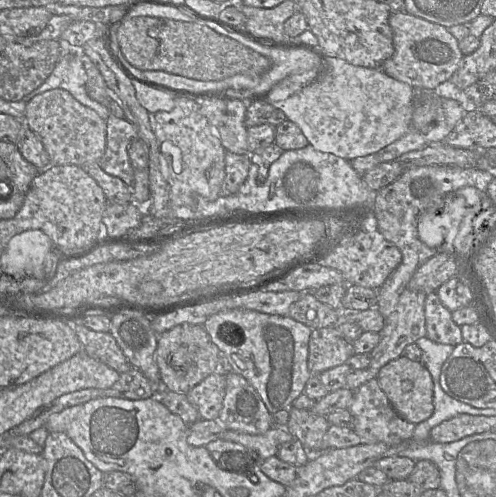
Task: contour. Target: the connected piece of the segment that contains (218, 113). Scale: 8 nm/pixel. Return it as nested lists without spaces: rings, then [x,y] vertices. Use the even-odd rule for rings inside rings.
[[[217,95],[210,99],[198,96],[197,103],[224,149],[234,154],[248,154],[248,128],[244,123],[247,101]]]

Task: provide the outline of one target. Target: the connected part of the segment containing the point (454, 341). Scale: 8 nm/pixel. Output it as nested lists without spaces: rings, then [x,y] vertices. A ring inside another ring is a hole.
[[[437,292],[427,294],[424,303],[426,336],[437,343],[456,346],[463,342],[462,332],[452,319],[452,312],[443,305]]]

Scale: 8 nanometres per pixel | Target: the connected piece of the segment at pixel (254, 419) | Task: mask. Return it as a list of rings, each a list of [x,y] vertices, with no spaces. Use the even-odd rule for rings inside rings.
[[[226,375],[226,393],[218,421],[228,430],[264,434],[272,427],[271,414],[256,389],[241,375]]]

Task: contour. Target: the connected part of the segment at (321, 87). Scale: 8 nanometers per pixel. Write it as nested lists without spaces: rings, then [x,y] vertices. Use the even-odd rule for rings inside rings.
[[[323,57],[322,72],[315,81],[299,84],[287,77],[264,98],[299,127],[314,149],[350,161],[378,152],[407,132],[414,95],[412,86],[388,76],[381,68]]]

